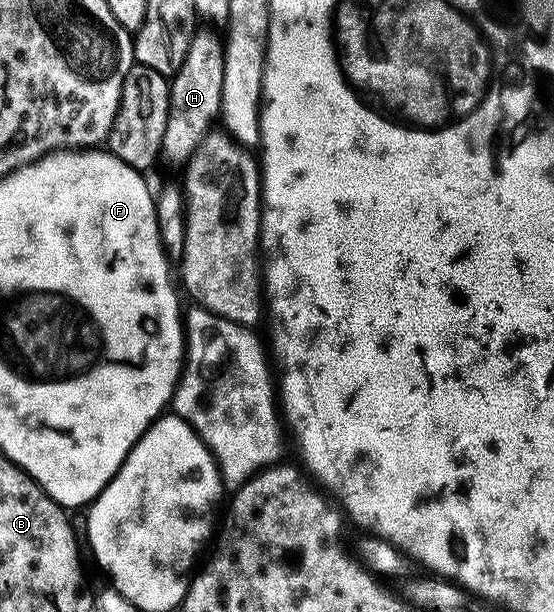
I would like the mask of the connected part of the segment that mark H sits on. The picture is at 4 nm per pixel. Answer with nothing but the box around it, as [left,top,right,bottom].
[159,26,225,165]

